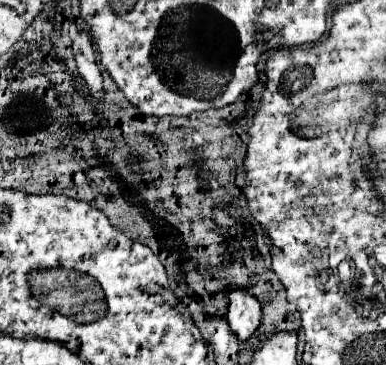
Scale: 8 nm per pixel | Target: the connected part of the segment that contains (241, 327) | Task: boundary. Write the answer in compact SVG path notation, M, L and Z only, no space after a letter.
M239 287L227 291L227 321L239 341L247 341L261 323L261 303L249 293Z

